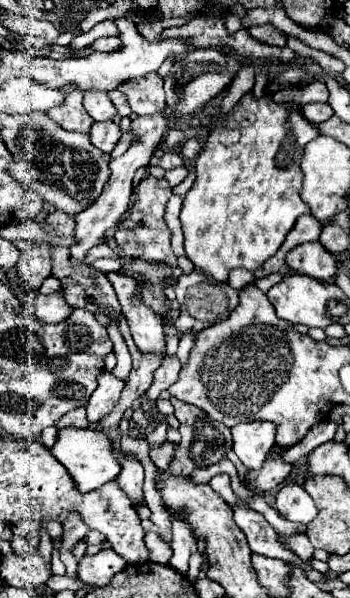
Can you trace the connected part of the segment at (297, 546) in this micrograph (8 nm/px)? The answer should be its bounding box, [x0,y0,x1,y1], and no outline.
[278,531,314,563]

